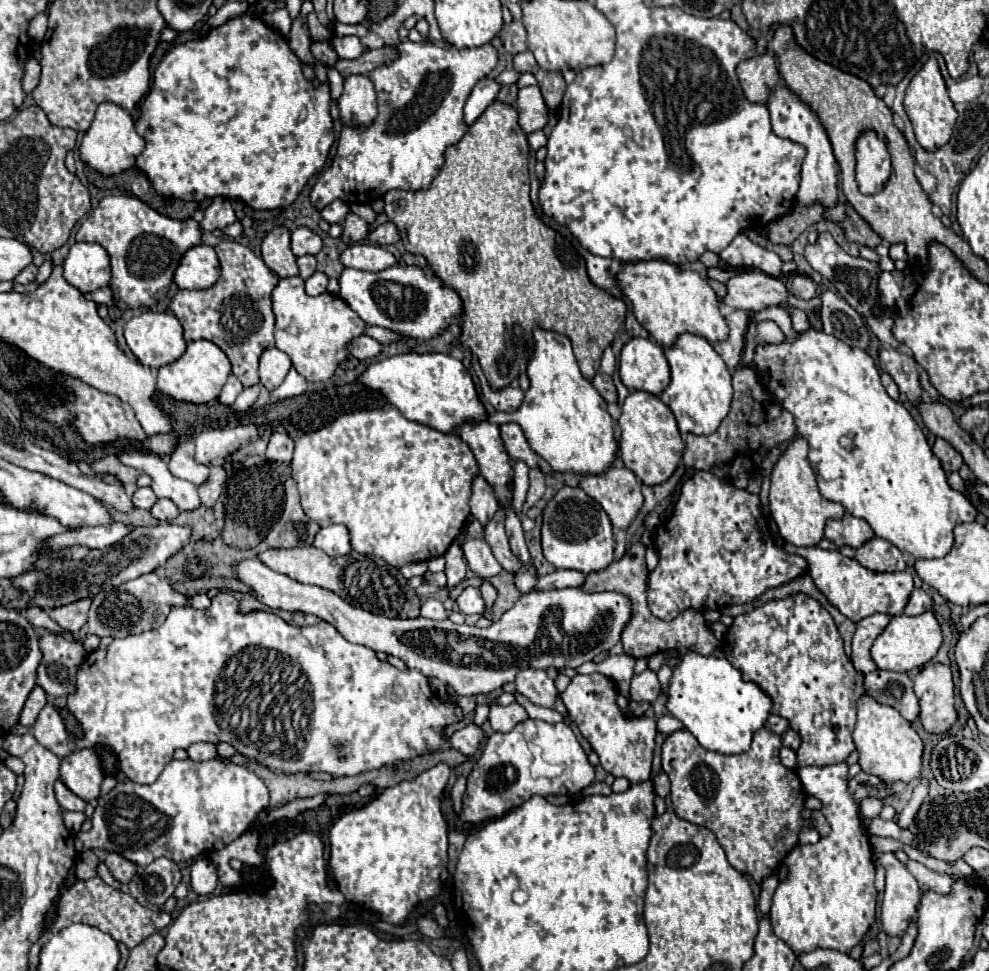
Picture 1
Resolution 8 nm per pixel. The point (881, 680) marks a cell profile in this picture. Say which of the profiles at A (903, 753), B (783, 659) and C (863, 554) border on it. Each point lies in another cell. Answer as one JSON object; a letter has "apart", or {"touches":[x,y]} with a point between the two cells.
{"A":{"touches":[888,705]},"B":{"touches":[863,684]},"C":"apart"}

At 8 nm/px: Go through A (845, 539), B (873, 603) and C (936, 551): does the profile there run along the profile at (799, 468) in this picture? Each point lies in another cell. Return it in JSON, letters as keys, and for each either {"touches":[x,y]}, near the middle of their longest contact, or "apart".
{"A":{"touches":[829,519]},"B":{"touches":[796,545]},"C":{"touches":[815,475]}}

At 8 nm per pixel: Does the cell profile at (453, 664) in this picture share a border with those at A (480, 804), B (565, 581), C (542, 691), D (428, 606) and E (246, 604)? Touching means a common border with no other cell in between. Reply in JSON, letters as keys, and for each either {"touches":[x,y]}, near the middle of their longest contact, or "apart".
{"A":"apart","B":{"touches":[557,588]},"C":{"touches":[527,667]},"D":{"touches":[434,619]},"E":{"touches":[261,601]}}

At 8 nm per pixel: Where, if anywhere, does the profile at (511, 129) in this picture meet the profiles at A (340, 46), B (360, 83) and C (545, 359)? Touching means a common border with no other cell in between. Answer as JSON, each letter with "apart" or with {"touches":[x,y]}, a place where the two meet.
{"A":"apart","B":"apart","C":{"touches":[571,348]}}

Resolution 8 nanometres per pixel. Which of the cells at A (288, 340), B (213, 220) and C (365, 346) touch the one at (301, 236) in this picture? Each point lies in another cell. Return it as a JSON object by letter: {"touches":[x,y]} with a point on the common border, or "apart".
{"A":"apart","B":"apart","C":"apart"}

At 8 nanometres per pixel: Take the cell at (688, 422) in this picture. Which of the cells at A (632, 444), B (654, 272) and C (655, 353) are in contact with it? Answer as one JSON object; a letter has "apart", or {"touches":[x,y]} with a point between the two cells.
{"A":{"touches":[673,414]},"B":{"touches":[690,333]},"C":{"touches":[669,371]}}

